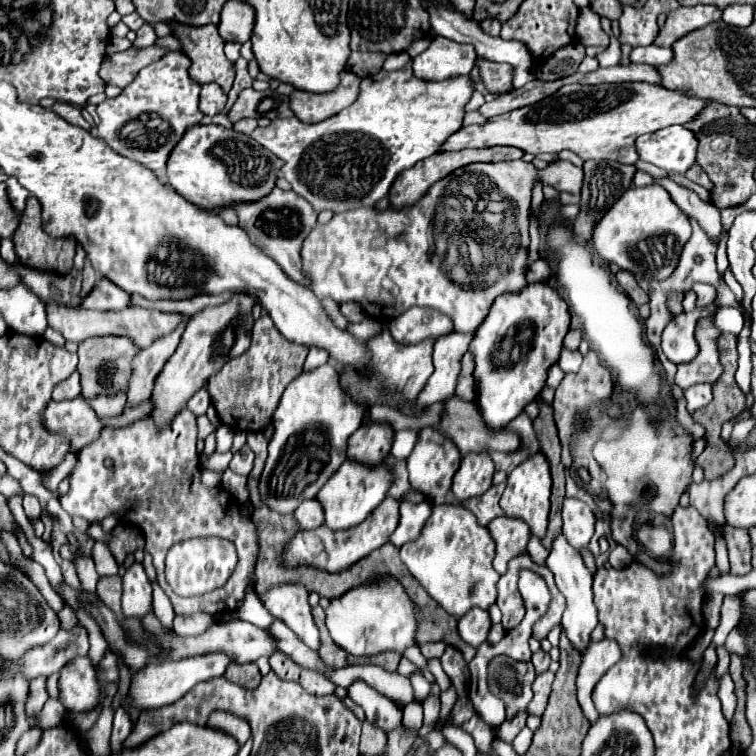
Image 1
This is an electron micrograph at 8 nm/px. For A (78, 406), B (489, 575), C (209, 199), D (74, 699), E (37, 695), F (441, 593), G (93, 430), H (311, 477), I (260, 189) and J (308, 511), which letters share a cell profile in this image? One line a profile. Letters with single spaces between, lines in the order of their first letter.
A G
B F
C I
D
E
H
J

